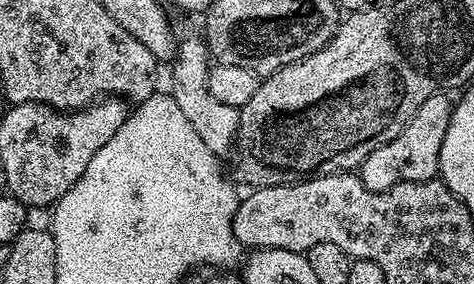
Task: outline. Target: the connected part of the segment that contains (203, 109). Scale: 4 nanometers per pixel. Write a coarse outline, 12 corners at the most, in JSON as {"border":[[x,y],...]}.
{"border":[[201,38],[177,44],[172,94],[204,145],[225,156],[239,108],[210,88]]}

